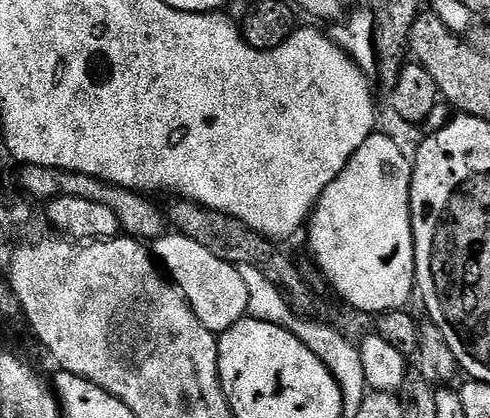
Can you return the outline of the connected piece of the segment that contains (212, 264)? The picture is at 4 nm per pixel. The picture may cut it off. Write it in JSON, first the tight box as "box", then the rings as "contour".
{"box":[153,233,249,333],"contour":[[[164,233],[154,240],[153,255],[165,268],[170,282],[187,299],[191,311],[197,313],[205,329],[222,333],[247,315],[249,291],[245,289],[243,273],[236,264],[221,261],[221,257],[213,257],[209,249],[178,233]]]}

